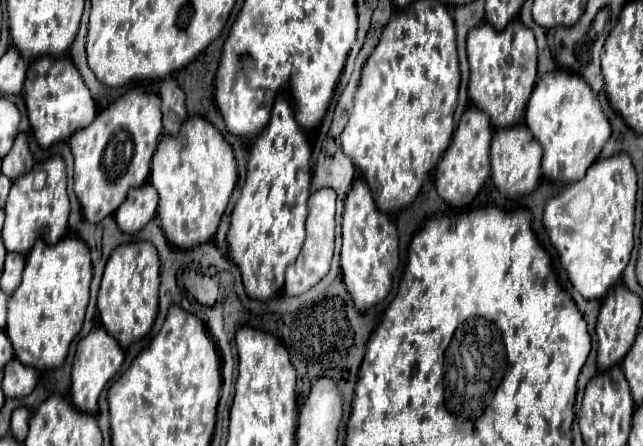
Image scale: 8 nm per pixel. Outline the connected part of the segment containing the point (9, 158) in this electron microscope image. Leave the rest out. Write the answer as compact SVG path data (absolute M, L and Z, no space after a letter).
M19 132L13 148L3 158L3 174L7 178L15 180L21 174L29 172L33 168L33 164L35 164L35 160L33 160L33 154L29 150L29 136L27 136L27 132Z

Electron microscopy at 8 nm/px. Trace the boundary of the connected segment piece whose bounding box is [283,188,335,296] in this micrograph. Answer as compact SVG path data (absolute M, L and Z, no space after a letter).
M321 188L311 192L309 196L309 216L307 216L307 236L303 242L303 248L293 264L287 266L285 272L285 286L283 292L287 296L299 296L313 288L331 268L333 258L333 244L335 244L335 194L329 188Z

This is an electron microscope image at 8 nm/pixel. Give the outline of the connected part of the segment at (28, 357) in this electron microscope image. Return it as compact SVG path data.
M65 236L57 244L47 244L43 238L37 238L33 250L27 254L27 264L23 270L23 282L9 298L9 314L7 314L7 336L13 342L15 358L21 358L27 366L37 370L43 368L59 368L67 356L71 340L81 332L87 302L89 302L89 284L91 284L93 268L87 244L79 236Z

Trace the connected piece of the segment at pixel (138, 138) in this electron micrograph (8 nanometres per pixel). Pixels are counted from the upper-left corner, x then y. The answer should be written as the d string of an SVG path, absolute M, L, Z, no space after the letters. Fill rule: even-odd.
M131 88L123 98L97 114L97 118L69 138L75 158L75 194L81 202L87 222L101 222L113 214L125 200L129 188L145 184L151 170L151 158L163 134L161 100L153 92ZM117 134L129 134L119 138Z

